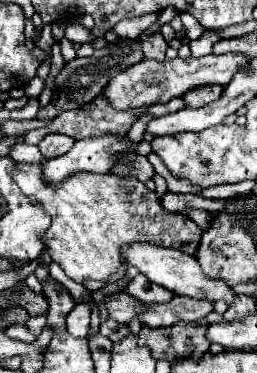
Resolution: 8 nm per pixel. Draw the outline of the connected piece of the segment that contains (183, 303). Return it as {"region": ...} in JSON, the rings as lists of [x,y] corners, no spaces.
{"region":[[[174,296],[170,301],[160,305],[150,305],[150,311],[142,315],[140,323],[148,327],[170,327],[178,321],[196,321],[212,313],[214,303],[185,296]]]}

